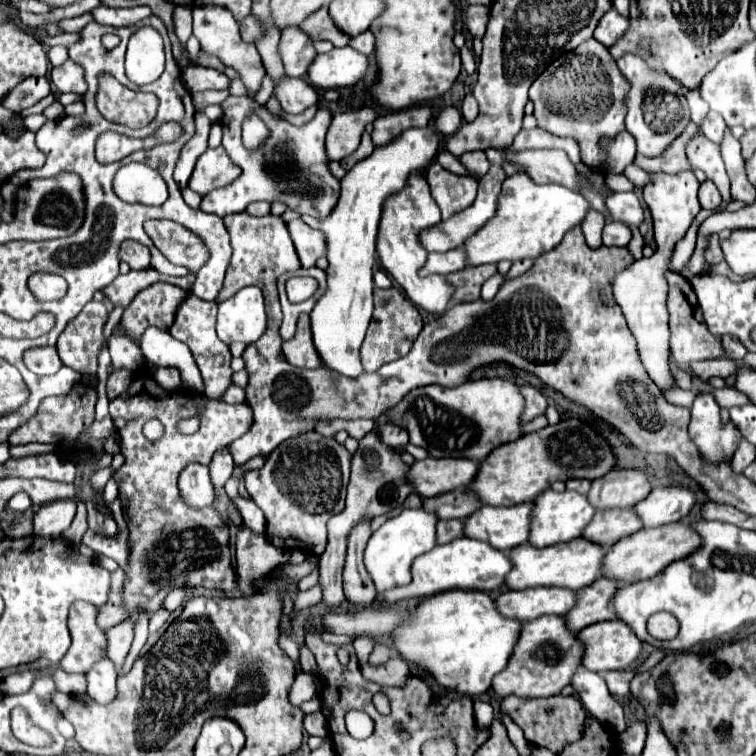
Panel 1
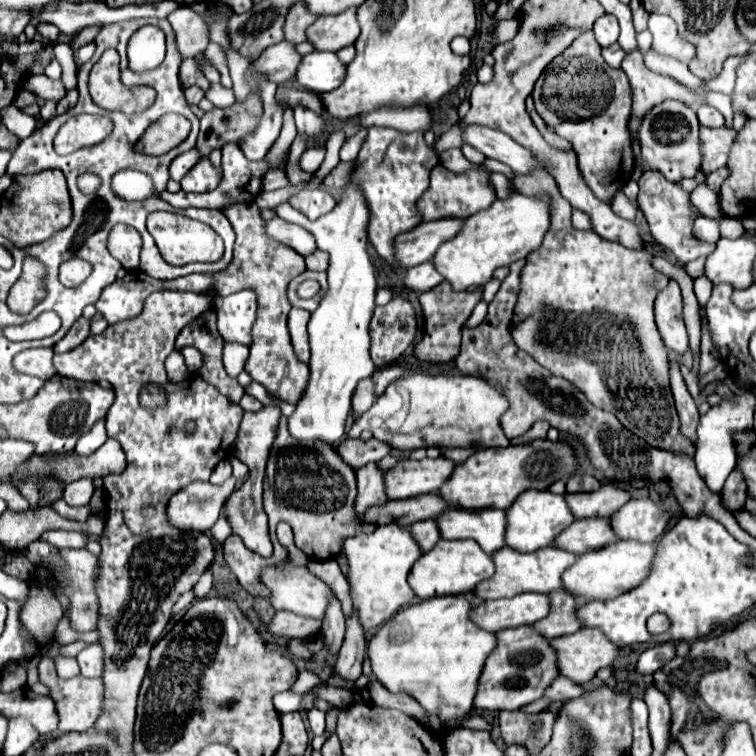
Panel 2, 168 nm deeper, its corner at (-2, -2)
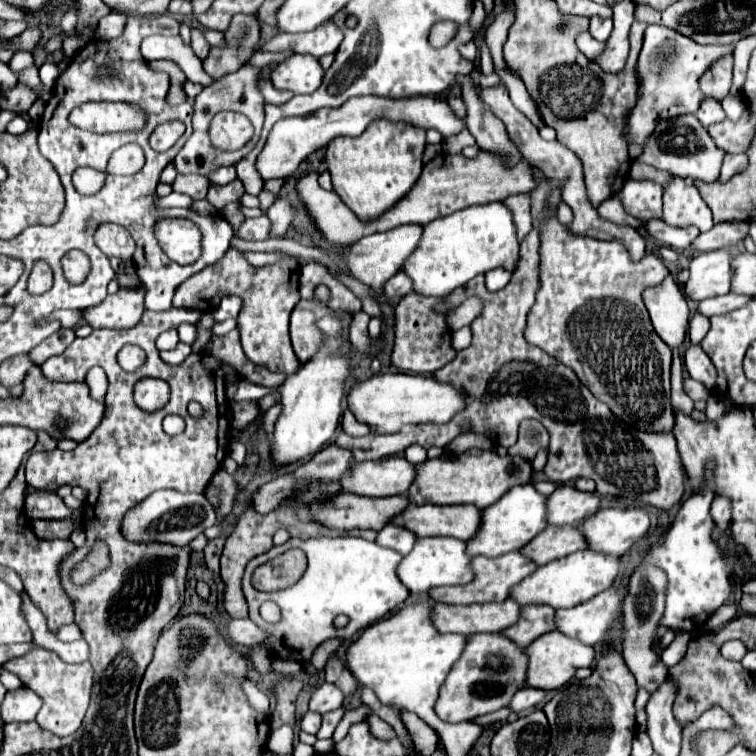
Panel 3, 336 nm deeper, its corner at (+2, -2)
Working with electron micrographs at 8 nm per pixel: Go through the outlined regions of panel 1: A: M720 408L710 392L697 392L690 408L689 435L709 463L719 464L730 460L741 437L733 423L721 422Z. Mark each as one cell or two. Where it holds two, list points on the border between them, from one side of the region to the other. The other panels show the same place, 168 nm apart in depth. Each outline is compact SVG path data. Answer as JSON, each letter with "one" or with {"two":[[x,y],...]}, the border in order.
{"A":"one"}

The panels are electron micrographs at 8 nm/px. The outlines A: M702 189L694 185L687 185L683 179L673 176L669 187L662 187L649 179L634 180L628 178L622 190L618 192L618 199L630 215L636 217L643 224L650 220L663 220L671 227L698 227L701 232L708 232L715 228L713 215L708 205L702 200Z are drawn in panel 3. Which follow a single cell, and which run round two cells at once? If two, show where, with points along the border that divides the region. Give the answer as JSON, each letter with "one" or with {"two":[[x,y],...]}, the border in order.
{"A":{"two":[[665,187],[662,192],[662,219]]}}

